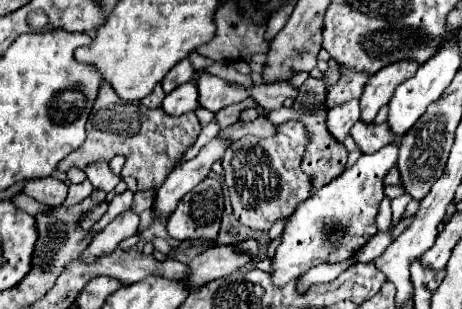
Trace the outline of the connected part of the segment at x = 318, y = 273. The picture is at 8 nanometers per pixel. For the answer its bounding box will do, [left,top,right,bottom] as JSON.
[298,256,358,292]

